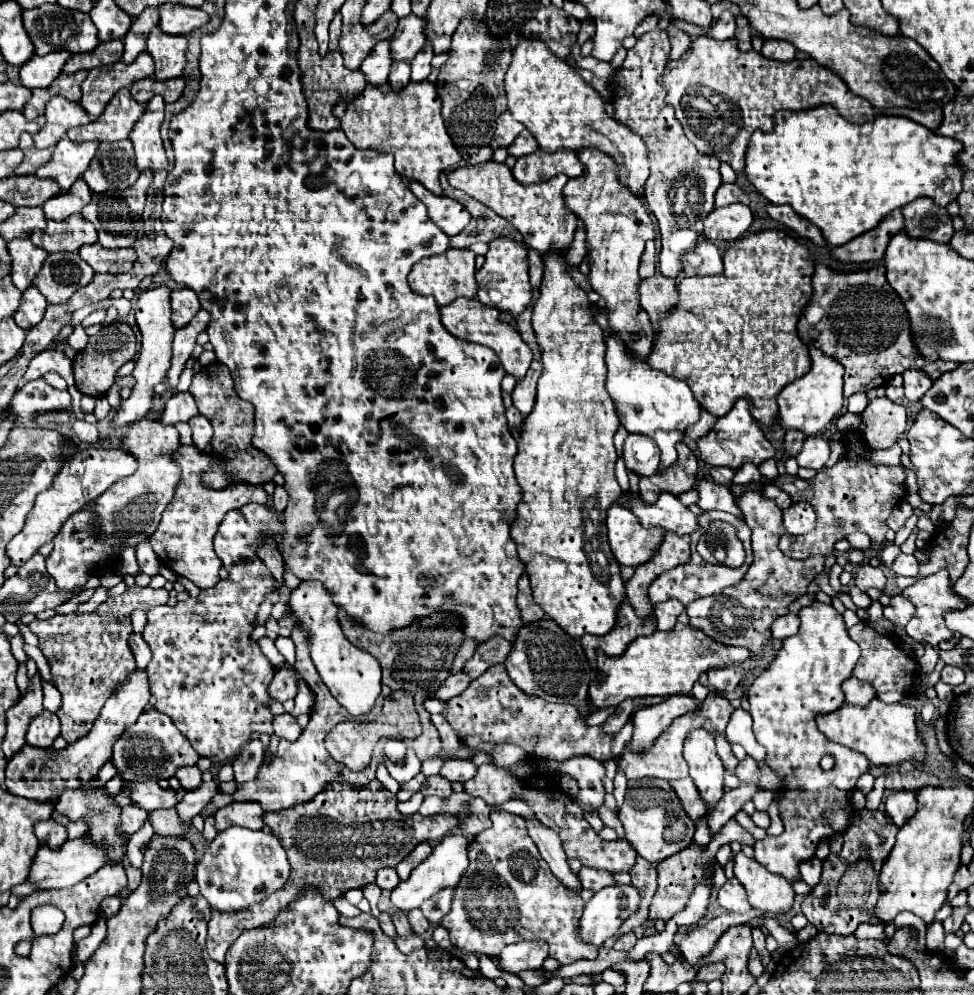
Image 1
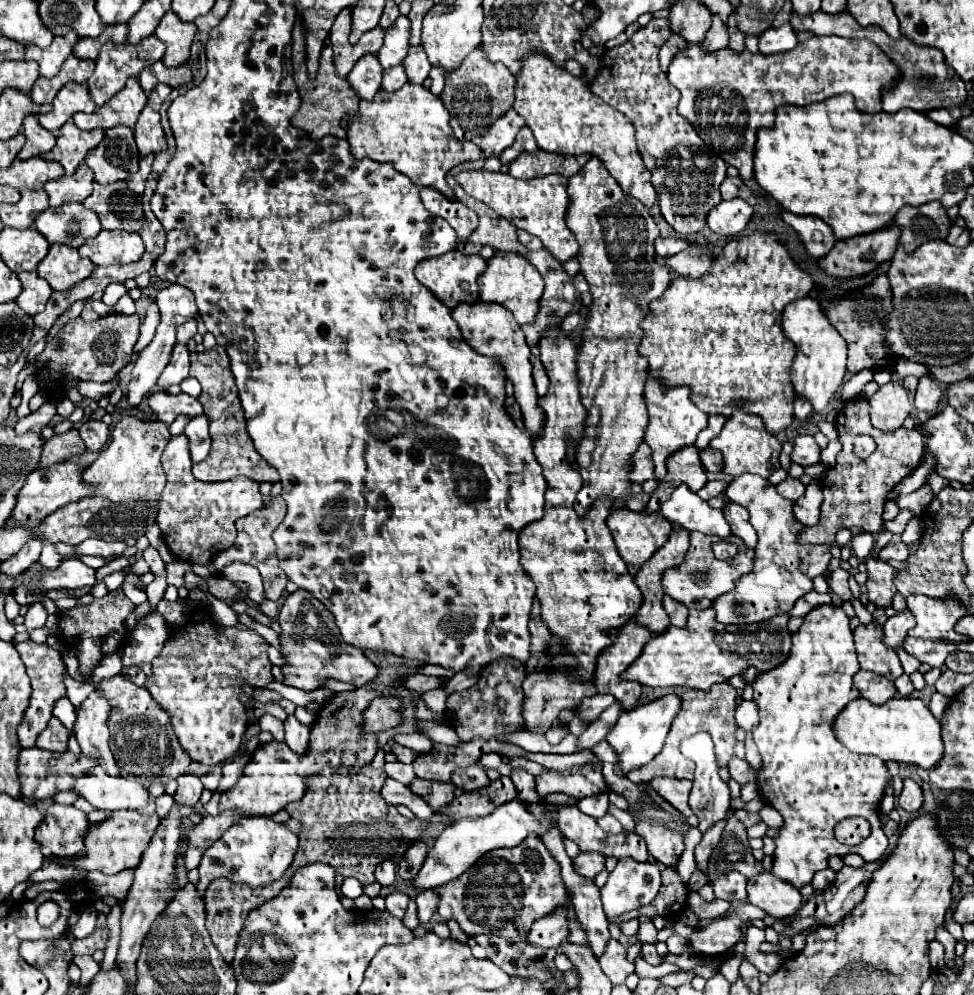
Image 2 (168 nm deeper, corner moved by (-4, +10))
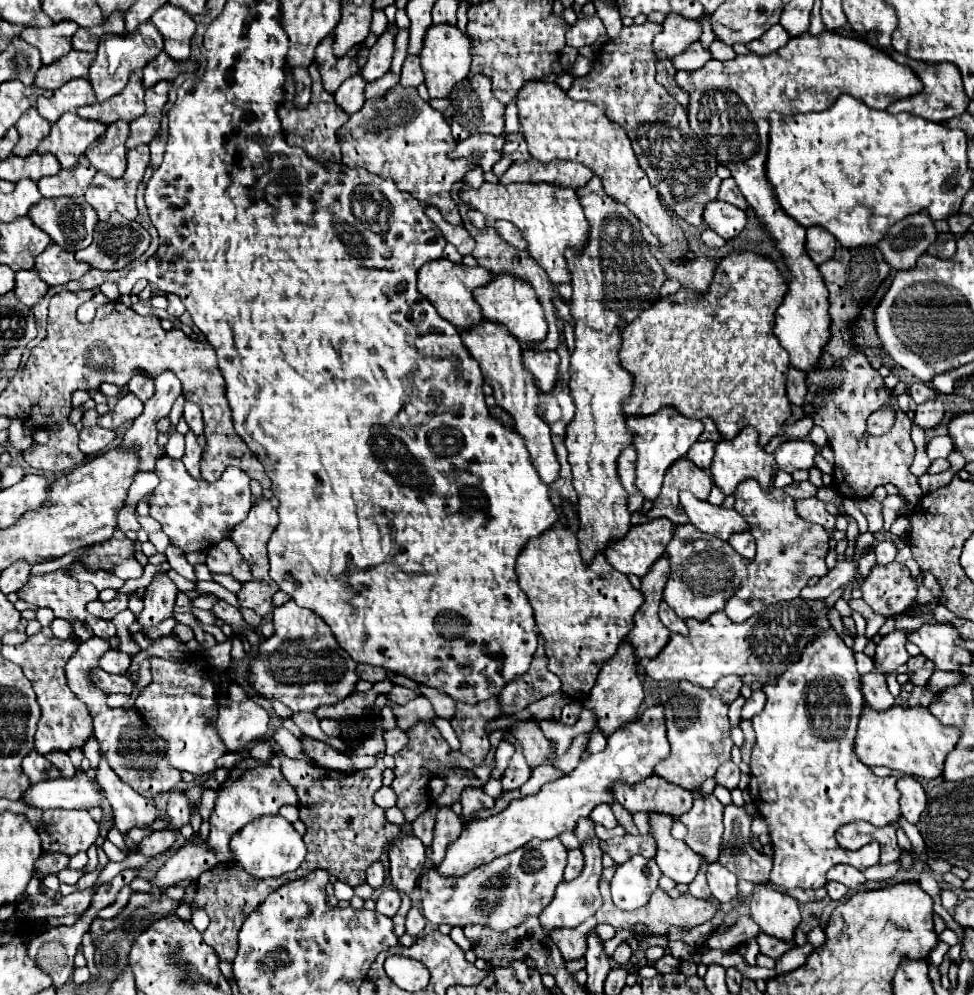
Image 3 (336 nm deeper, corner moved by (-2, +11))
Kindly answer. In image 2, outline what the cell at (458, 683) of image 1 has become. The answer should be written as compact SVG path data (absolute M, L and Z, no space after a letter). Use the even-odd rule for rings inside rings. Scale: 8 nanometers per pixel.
M414 674L410 680L406 680L406 686L416 690L418 694L424 694L424 692L430 692L430 690L436 690L442 686L442 680L436 678L436 676L426 676L426 674Z

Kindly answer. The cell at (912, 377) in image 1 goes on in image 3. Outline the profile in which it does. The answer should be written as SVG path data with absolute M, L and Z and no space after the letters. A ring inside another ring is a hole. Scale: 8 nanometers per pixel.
M936 397L934 401L918 405L916 415L914 415L914 423L918 427L922 427L924 431L928 431L928 429L934 429L942 421L942 417L944 417L944 405L942 405L940 397Z

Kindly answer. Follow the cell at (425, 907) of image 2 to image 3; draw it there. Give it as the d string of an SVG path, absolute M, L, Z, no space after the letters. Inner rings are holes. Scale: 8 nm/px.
M416 907L410 909L408 915L406 915L406 933L418 937L424 931L424 927L426 927L426 921L424 921L422 913Z

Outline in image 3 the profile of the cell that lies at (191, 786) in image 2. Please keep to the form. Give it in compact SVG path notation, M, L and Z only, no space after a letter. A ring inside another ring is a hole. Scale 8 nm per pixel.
M180 791L170 793L170 799L168 799L168 821L170 821L170 825L174 825L176 829L180 829L182 825L190 823L188 799L186 799L186 795L180 793Z

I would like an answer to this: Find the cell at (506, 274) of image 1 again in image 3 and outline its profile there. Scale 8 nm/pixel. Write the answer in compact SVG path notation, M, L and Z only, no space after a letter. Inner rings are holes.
M508 275L494 277L494 281L490 281L486 287L474 291L474 301L482 307L486 321L504 325L508 333L514 335L522 347L534 349L536 343L542 343L546 339L548 325L544 321L542 305L540 301L536 301L536 295L532 293L532 289L528 289L528 285L524 285L524 281L516 281L516 277Z

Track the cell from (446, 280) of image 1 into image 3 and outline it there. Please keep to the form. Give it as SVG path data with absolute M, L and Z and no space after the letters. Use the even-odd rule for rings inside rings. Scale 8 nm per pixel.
M444 259L430 261L420 267L418 271L418 291L436 307L438 315L450 321L458 331L470 331L484 321L480 313L480 305L472 299L472 291L478 287L484 287L492 281L492 273L486 273L482 267L466 267L462 263L452 263Z

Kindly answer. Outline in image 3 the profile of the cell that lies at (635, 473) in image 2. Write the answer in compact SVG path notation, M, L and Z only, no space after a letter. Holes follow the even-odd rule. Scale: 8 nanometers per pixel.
M626 447L622 449L620 457L618 457L618 477L620 477L620 483L622 487L626 489L628 495L634 495L636 493L636 487L632 485L632 481L636 479L634 477L634 469L636 469L636 451L632 447Z

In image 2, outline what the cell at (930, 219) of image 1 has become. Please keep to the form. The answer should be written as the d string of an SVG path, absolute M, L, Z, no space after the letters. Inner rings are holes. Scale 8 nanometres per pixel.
M940 202L902 206L894 220L902 232L900 244L906 248L906 252L914 252L916 246L926 240L944 240L952 226L946 208Z

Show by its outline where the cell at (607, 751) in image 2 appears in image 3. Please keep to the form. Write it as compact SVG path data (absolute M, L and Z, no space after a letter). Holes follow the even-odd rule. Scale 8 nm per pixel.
M594 729L590 735L588 735L588 747L586 747L586 751L588 753L598 753L598 751L602 751L606 747L606 737L598 731L598 729Z

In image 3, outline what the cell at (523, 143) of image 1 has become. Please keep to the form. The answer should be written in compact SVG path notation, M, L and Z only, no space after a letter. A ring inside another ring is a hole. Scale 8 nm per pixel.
M508 133L506 143L502 149L502 159L492 167L492 173L496 177L502 177L502 173L514 163L514 161L528 161L530 153L526 149L526 141L520 133Z

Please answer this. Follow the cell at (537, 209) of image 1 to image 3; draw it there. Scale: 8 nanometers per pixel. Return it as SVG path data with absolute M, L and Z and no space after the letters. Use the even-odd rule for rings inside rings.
M482 183L480 189L464 187L460 191L460 199L478 209L484 217L506 219L514 223L528 243L526 249L528 255L546 271L548 279L554 285L570 283L564 251L568 247L576 251L584 249L590 231L590 225L584 217L584 211L580 209L580 201L574 189L560 189L556 185L530 185L530 183L512 183L512 185Z

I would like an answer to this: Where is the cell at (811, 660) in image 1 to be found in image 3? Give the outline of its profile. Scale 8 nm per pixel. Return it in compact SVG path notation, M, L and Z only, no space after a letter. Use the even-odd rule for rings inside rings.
M834 629L820 633L820 637L804 649L800 661L790 665L790 669L774 683L764 685L768 695L766 707L760 715L752 719L756 731L756 745L750 759L750 797L760 817L768 823L772 849L774 849L774 869L770 881L784 887L818 889L826 885L826 873L830 867L844 863L856 869L868 869L880 863L880 845L870 843L858 851L842 849L834 837L840 825L864 819L874 827L886 827L900 819L900 805L896 793L896 777L876 777L868 765L864 765L854 753L856 727L864 707L860 693L860 675L856 671L856 661L852 649L844 645Z

